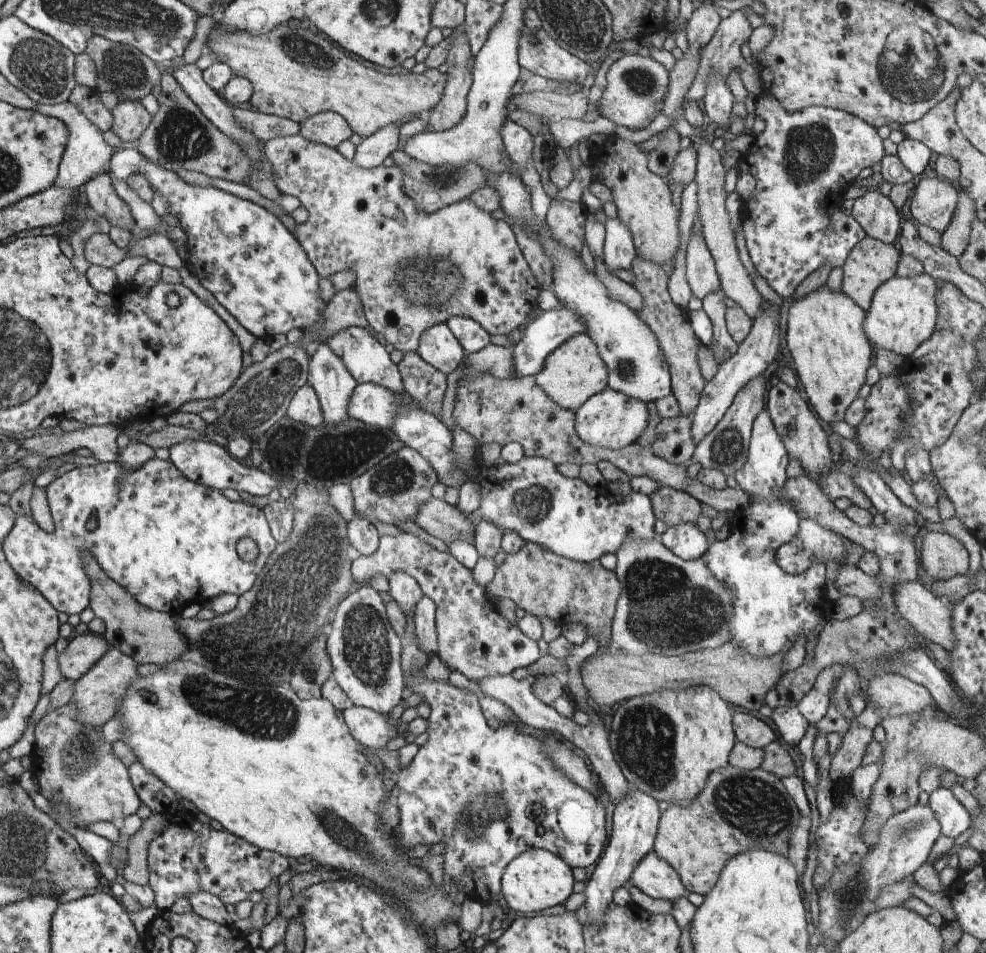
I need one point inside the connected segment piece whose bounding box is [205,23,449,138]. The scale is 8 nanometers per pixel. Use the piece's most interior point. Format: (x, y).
(295, 73)

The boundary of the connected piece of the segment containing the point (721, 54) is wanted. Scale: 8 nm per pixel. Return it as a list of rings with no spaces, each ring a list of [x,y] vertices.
[[[743,9],[732,11],[730,17],[721,19],[712,40],[700,50],[701,60],[698,60],[698,72],[696,72],[696,78],[694,78],[694,82],[688,88],[686,96],[684,96],[684,102],[682,102],[682,108],[680,108],[681,111],[686,108],[688,102],[698,102],[706,96],[709,90],[710,74],[720,74],[720,78],[725,80],[728,75],[727,71],[731,71],[732,69],[740,70],[742,82],[748,92],[757,96],[764,93],[762,79],[760,78],[760,74],[758,74],[758,70],[745,61],[740,51],[742,44],[750,38],[752,33],[752,26],[750,26],[748,16],[746,16],[746,12]]]

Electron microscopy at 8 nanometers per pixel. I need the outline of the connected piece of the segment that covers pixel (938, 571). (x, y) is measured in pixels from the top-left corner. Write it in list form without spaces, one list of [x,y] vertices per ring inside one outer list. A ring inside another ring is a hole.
[[[922,532],[921,561],[929,580],[967,575],[969,552],[962,541],[948,533]]]

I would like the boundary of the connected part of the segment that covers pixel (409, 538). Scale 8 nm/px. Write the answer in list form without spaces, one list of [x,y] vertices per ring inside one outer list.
[[[410,533],[379,536],[378,550],[372,556],[359,555],[353,562],[358,587],[369,586],[368,582],[377,576],[388,578],[398,570],[415,578],[423,594],[436,603],[437,655],[450,672],[460,672],[469,680],[479,682],[493,676],[510,675],[516,668],[530,666],[540,658],[536,641],[490,608],[486,590],[476,584],[472,569],[466,568],[450,553],[436,550],[422,538]]]

